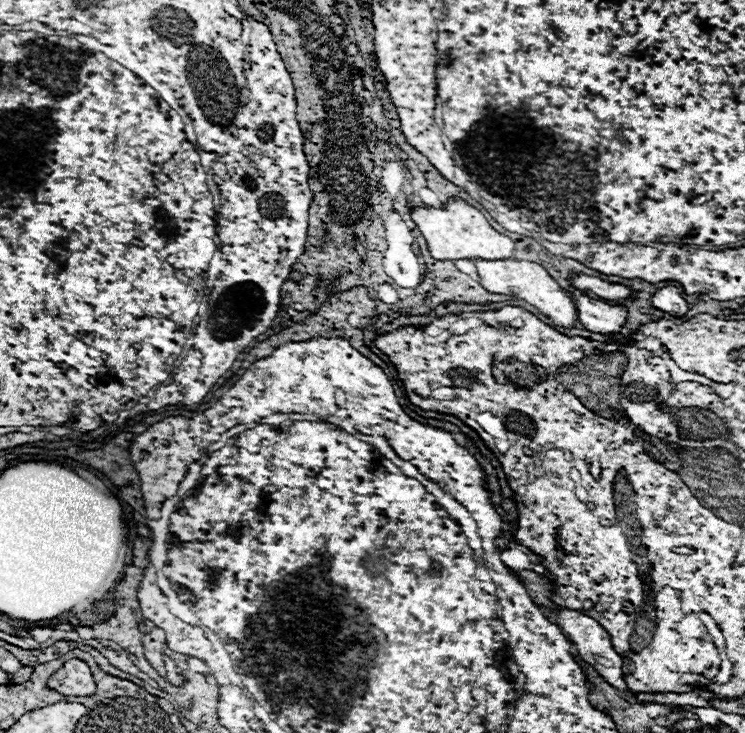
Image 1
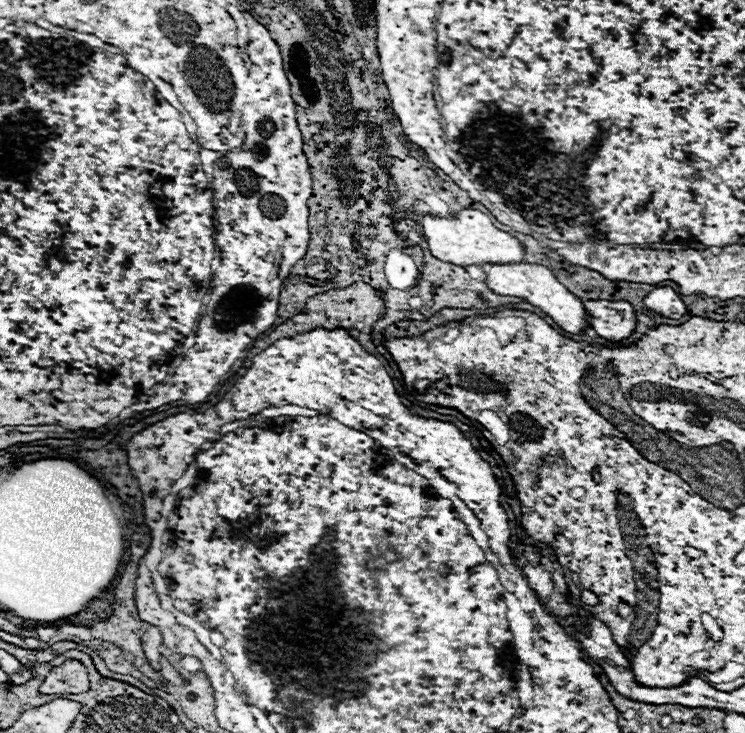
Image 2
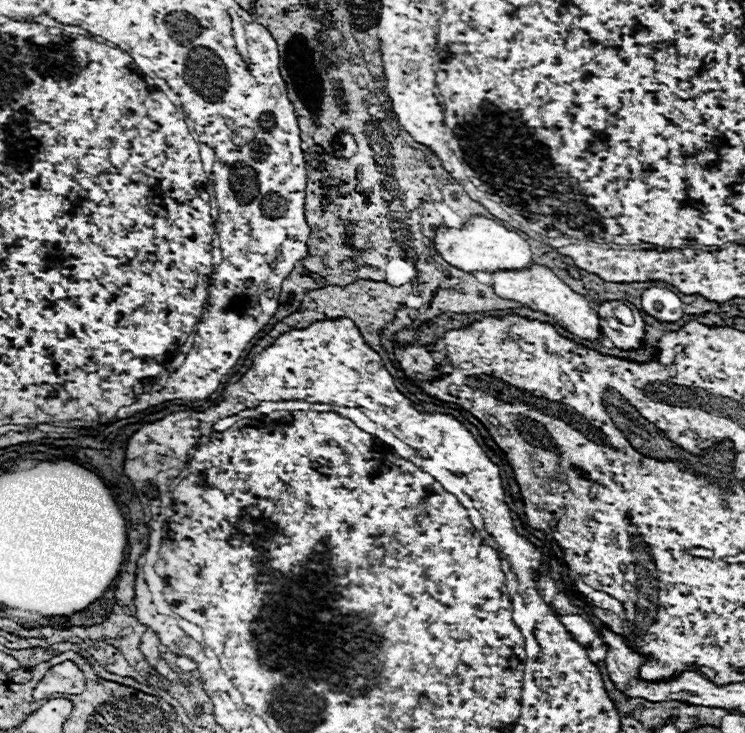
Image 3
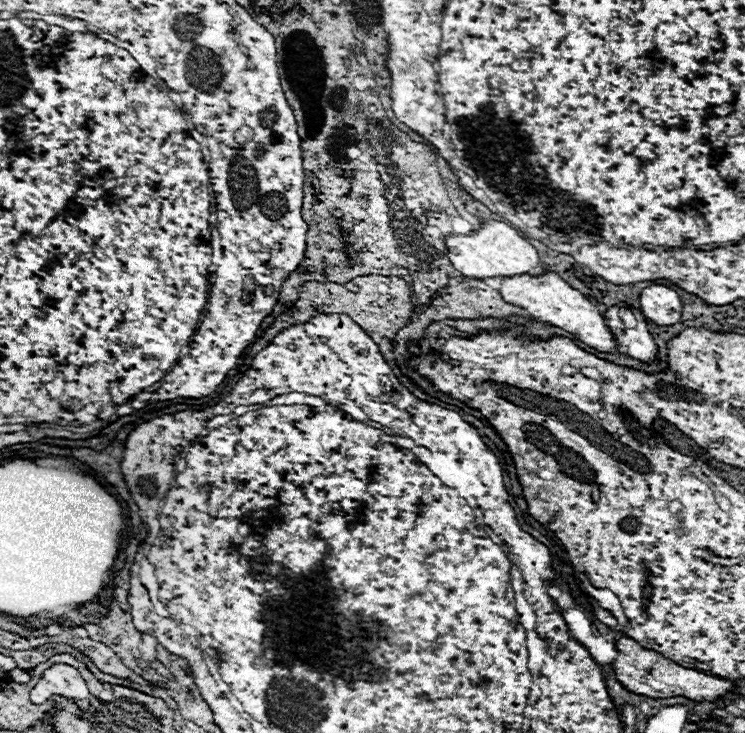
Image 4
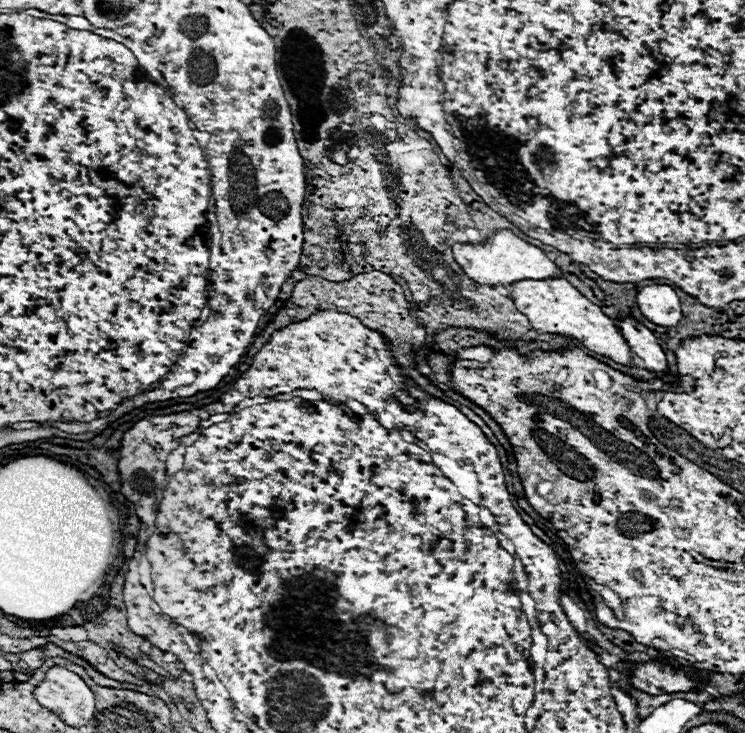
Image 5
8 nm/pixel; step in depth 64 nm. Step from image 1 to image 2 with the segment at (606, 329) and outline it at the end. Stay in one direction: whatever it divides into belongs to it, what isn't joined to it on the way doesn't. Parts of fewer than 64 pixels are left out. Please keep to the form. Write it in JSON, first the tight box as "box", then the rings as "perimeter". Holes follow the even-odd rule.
{"box":[584,300,636,342],"perimeter":[[[584,300],[584,310],[590,320],[592,330],[606,340],[620,342],[636,326],[634,308],[624,300],[620,300],[620,302]]]}

